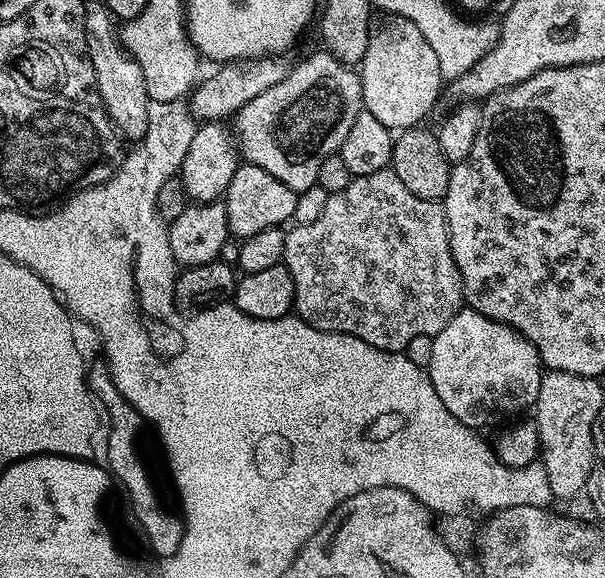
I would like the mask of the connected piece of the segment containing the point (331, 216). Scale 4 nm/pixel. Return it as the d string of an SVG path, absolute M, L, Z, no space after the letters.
M391 168L371 172L371 176L354 177L347 184L347 188L343 188L343 192L329 195L327 205L324 206L323 212L319 212L316 220L311 220L311 224L294 225L292 229L293 231L290 229L285 235L283 265L291 272L291 280L295 284L293 304L296 317L303 319L308 326L313 326L317 330L326 330L332 334L350 334L380 350L401 352L407 344L411 344L411 340L415 340L415 336L432 338L434 334L447 328L447 320L451 320L451 316L455 316L463 308L461 277L459 268L455 264L455 256L451 256L444 205L440 201L432 202L415 196L415 192L410 192L403 184L403 180L399 180L399 176L395 176Z

